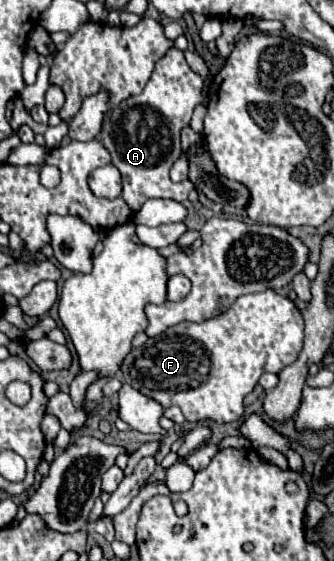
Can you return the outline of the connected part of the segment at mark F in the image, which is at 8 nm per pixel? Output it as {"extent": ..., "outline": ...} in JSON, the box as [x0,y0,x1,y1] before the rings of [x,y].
{"extent":[121,290,303,424],"outline":[[[263,290],[263,292],[253,292],[253,294],[243,294],[239,296],[233,306],[229,306],[227,310],[223,310],[221,314],[217,314],[217,318],[207,318],[203,322],[183,322],[179,326],[173,326],[169,328],[163,336],[157,336],[157,338],[149,338],[143,346],[139,348],[133,348],[125,360],[121,362],[121,378],[123,382],[127,382],[129,386],[133,386],[135,390],[139,390],[141,394],[149,396],[149,398],[155,398],[159,404],[163,404],[165,408],[169,408],[171,404],[179,406],[183,416],[189,420],[189,422],[201,422],[201,420],[215,420],[215,422],[221,422],[221,424],[227,424],[227,422],[233,422],[233,420],[239,420],[243,416],[243,398],[255,388],[255,384],[259,382],[261,374],[263,372],[273,372],[273,374],[279,374],[285,366],[293,364],[299,356],[303,348],[303,316],[301,312],[297,310],[297,306],[285,298],[285,296],[279,296],[275,290]]]}

